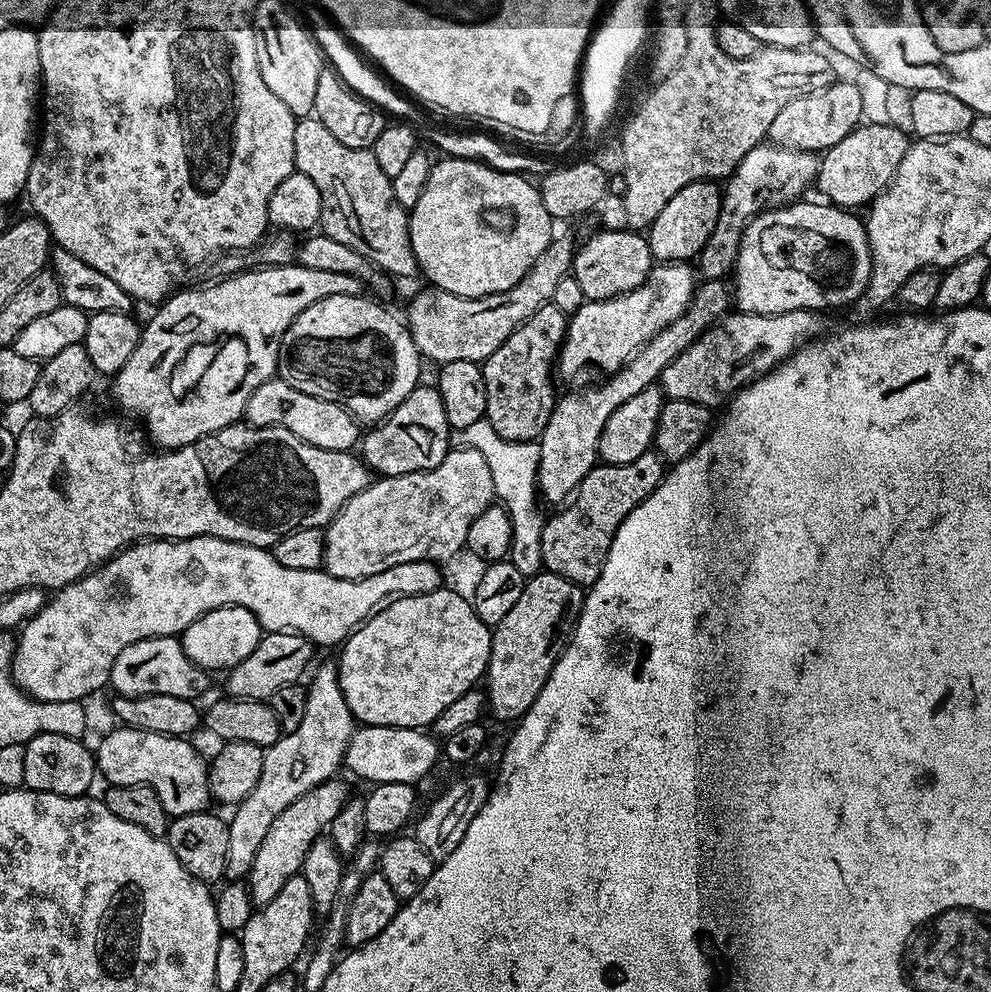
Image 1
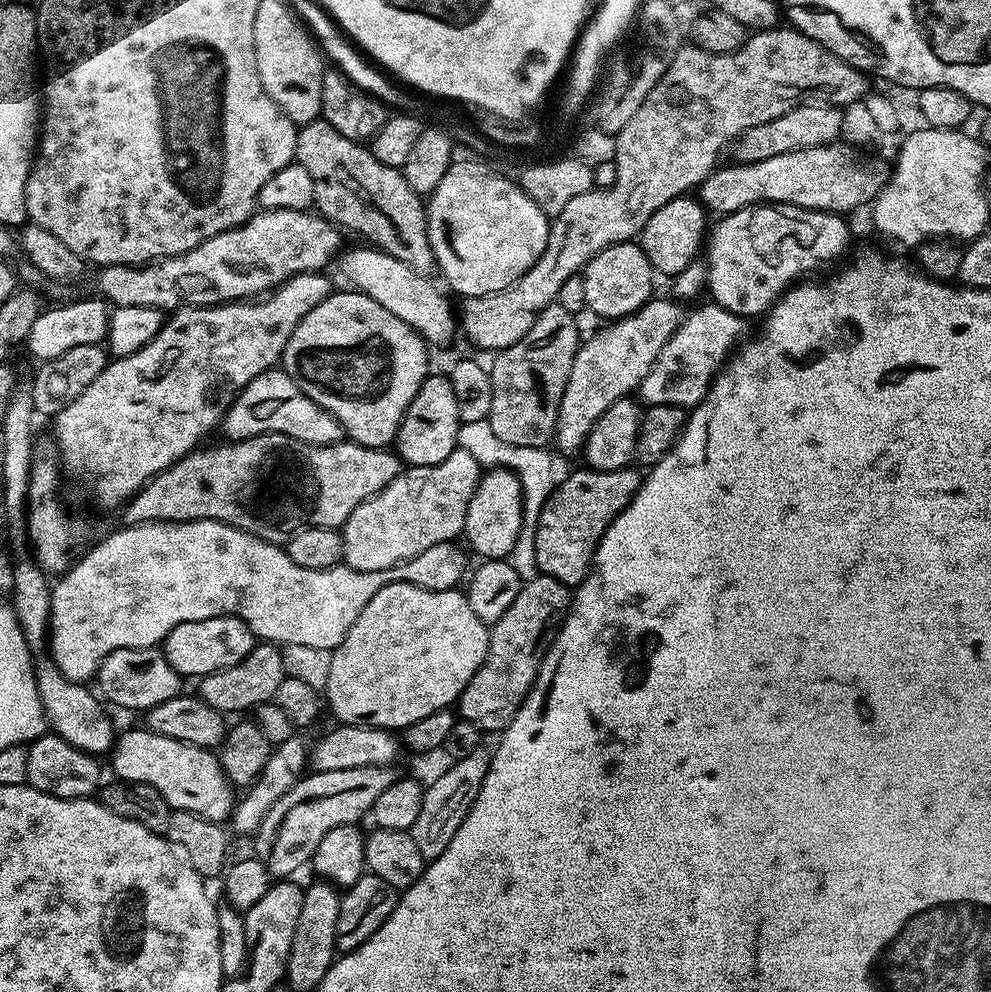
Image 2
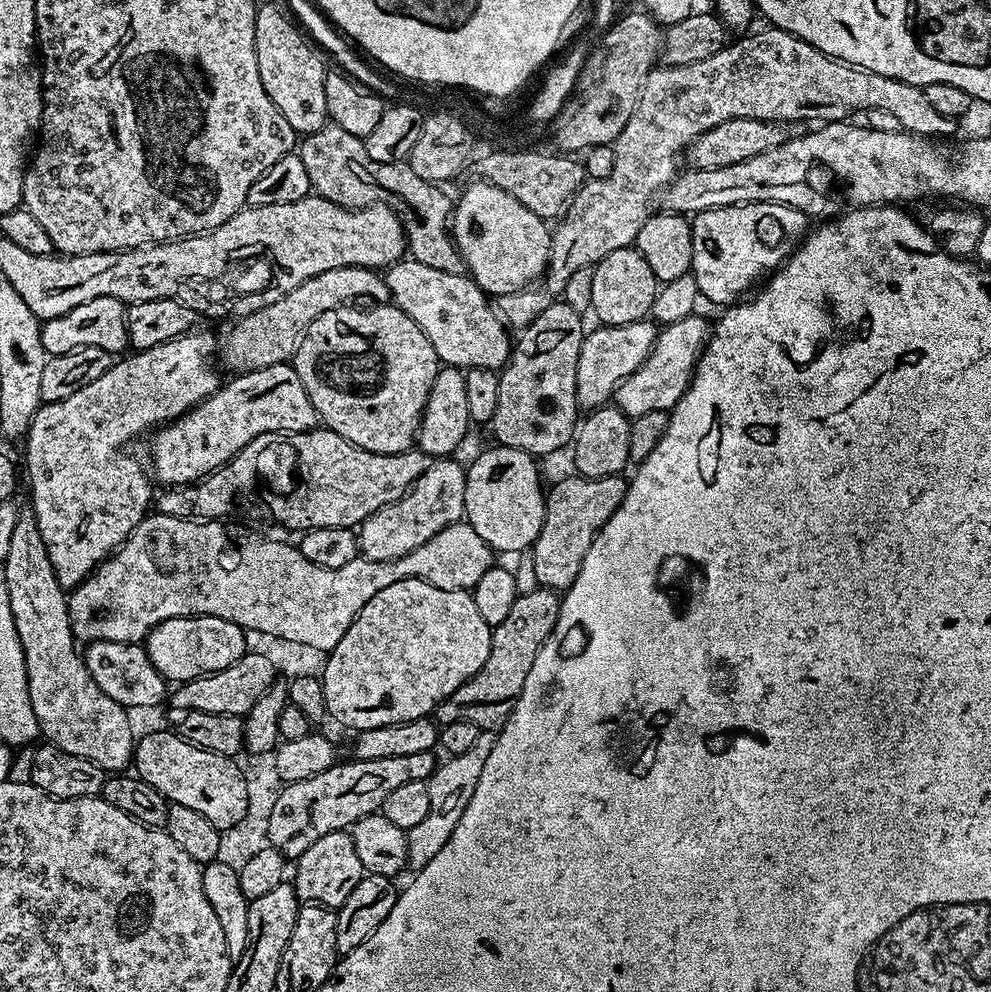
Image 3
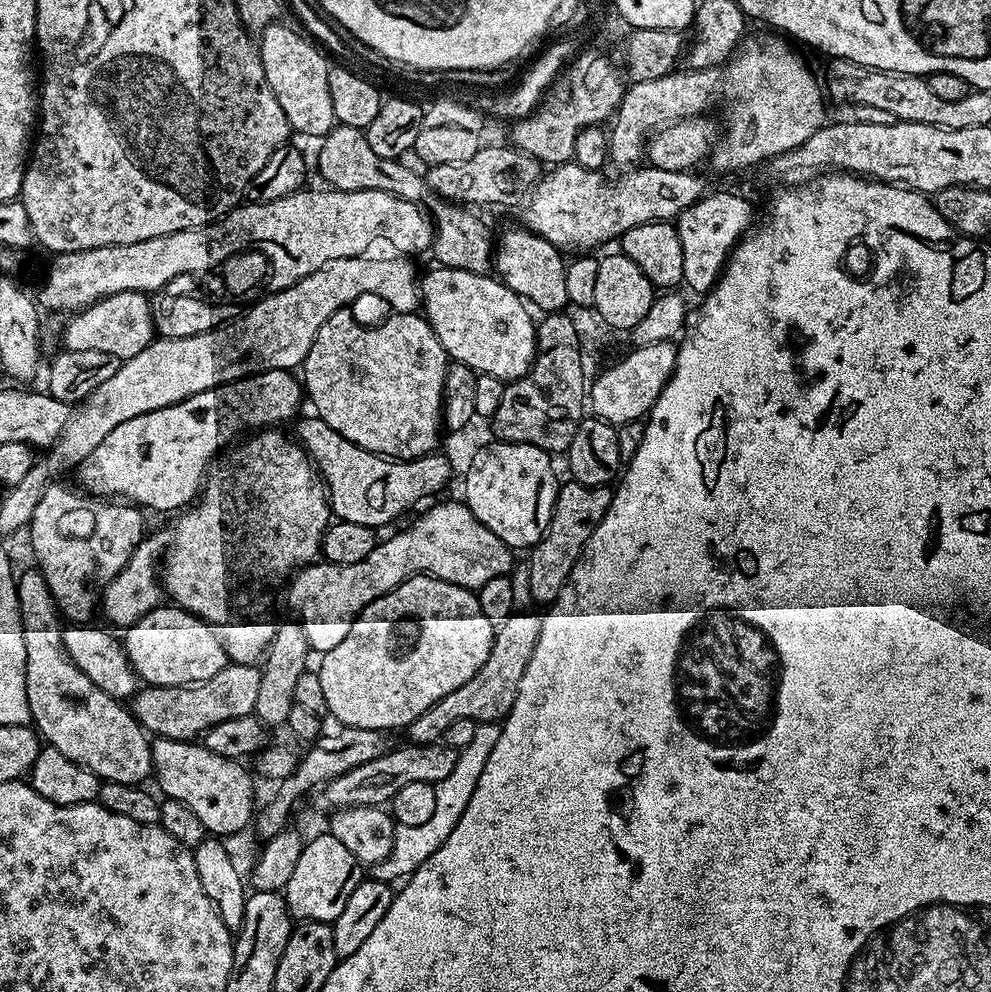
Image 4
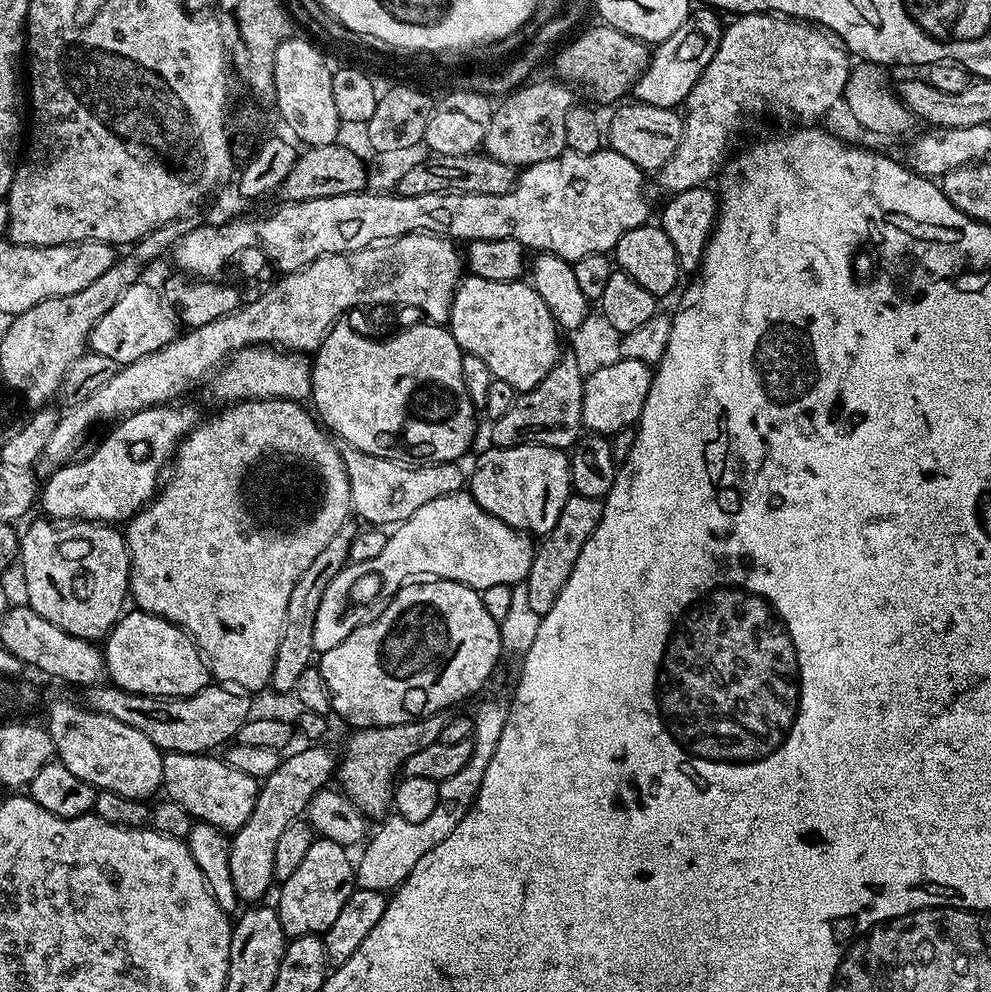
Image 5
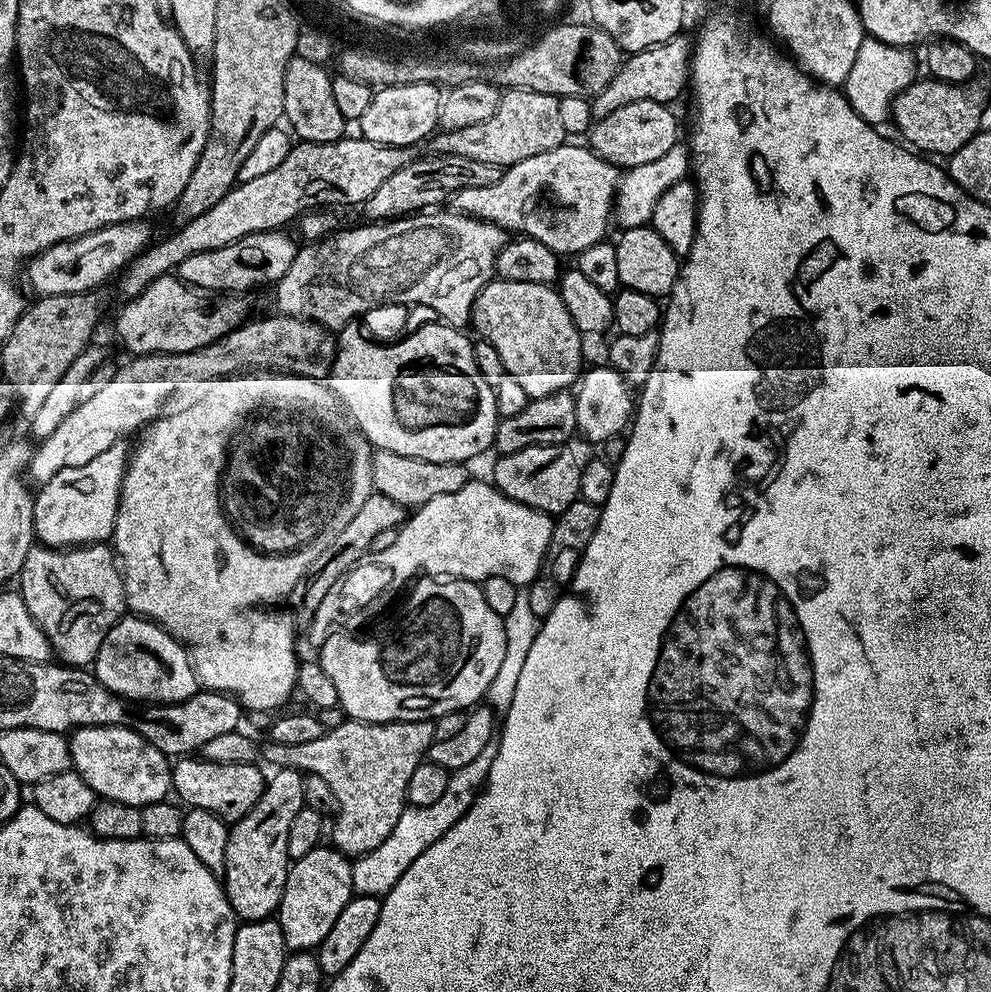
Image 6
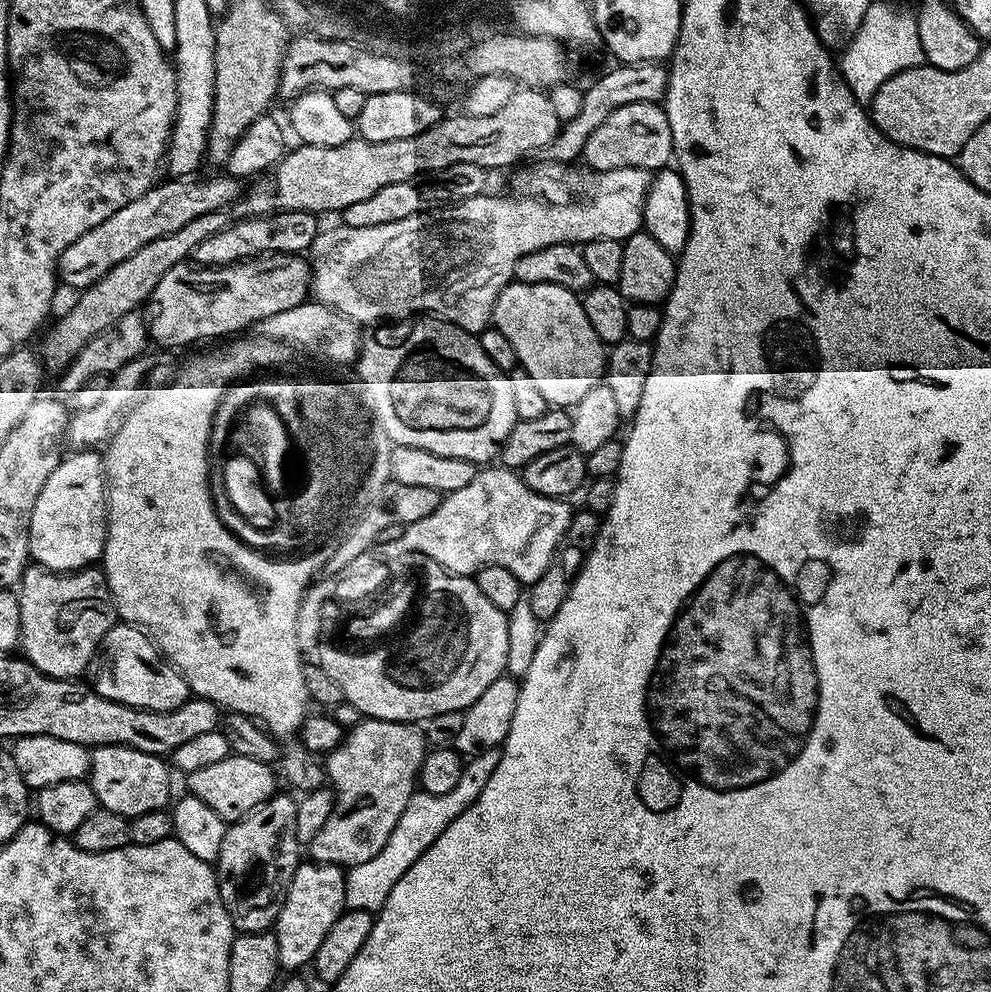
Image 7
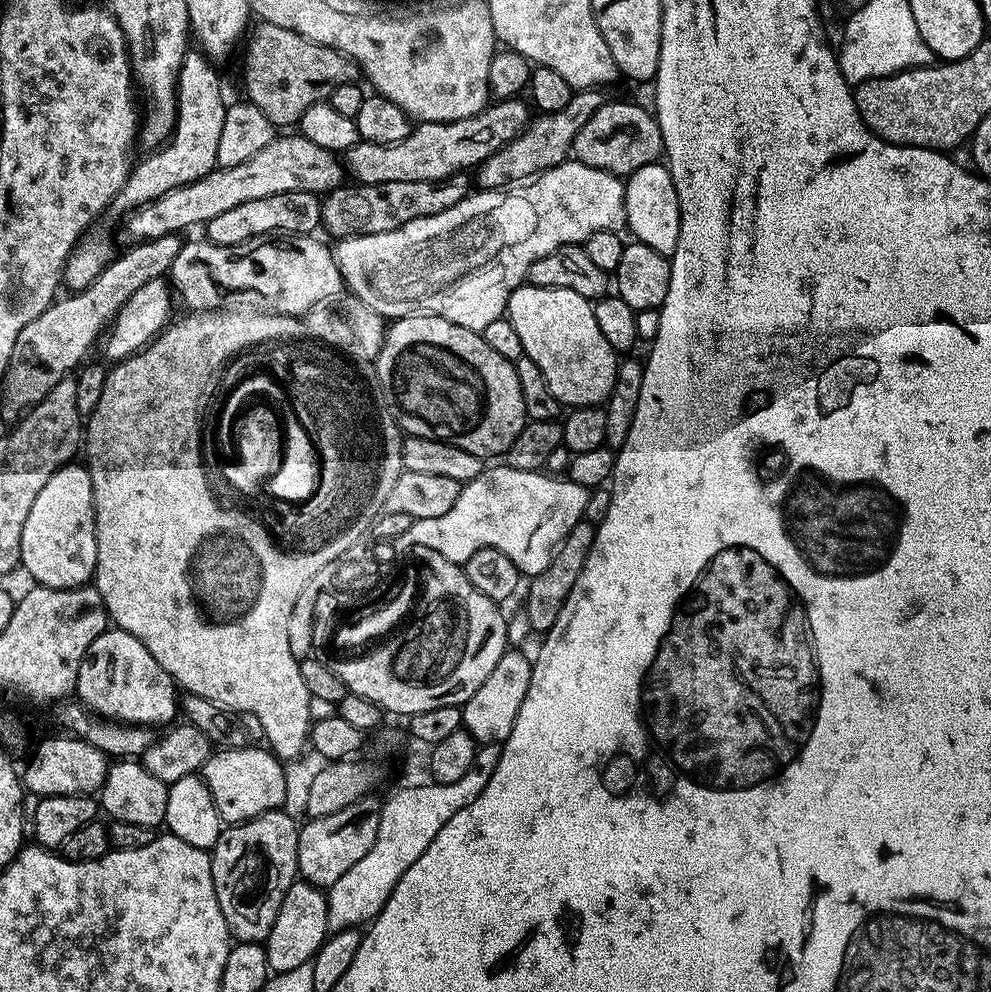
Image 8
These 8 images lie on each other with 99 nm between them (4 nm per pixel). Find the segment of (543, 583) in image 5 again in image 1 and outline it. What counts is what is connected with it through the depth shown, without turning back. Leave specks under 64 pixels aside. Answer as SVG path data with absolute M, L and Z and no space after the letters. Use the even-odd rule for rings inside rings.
M652 450L634 458L634 462L597 463L571 496L553 511L556 513L545 519L542 530L544 568L566 578L573 586L591 586L600 576L600 567L617 525L656 489L665 474L665 461Z

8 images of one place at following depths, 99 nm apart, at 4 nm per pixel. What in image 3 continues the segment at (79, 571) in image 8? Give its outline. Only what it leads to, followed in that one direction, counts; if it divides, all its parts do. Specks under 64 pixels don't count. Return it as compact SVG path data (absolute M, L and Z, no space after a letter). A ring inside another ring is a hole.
M291 363L275 364L259 368L253 372L241 372L231 377L232 381L221 383L216 393L208 396L198 406L194 406L177 420L157 427L151 433L152 464L156 467L156 476L164 486L194 484L203 480L224 464L228 464L250 441L267 432L308 432L317 427L318 417Z

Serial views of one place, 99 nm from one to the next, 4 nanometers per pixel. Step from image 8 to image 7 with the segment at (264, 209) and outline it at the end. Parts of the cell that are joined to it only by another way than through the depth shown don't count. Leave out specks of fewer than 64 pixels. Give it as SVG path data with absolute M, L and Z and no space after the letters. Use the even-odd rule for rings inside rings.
M277 212L270 216L240 218L218 234L206 238L206 242L198 242L191 259L206 268L221 268L224 264L237 264L240 260L265 254L304 254L311 249L316 237L316 220L310 212Z

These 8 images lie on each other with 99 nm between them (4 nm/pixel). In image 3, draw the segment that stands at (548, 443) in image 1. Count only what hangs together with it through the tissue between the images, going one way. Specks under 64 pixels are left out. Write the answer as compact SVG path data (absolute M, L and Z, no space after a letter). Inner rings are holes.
M645 318L638 322L626 322L622 326L605 324L596 326L596 329L589 331L582 342L582 350L578 354L578 384L576 386L576 403L581 409L591 410L593 408L605 407L615 397L616 387L621 384L626 377L634 374L642 362L652 353L653 346L656 345L657 325L651 319Z

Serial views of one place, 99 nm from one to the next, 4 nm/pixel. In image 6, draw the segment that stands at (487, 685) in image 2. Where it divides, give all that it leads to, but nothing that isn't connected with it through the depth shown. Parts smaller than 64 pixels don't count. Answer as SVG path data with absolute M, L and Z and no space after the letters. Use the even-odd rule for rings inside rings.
M345 719L342 726L330 728L324 731L318 738L314 738L314 742L301 742L299 746L286 746L285 744L265 743L262 748L262 760L268 764L276 764L286 768L295 768L297 770L307 770L313 776L320 776L322 782L326 782L326 786L330 786L330 790L334 790L334 798L336 799L336 810L334 819L330 824L330 836L332 832L331 847L343 852L349 858L365 856L370 850L374 850L378 846L382 846L382 842L386 842L386 838L390 838L390 830L394 830L394 825L398 823L398 818L402 818L408 795L406 794L406 786L410 786L410 774L414 774L414 770L418 770L418 766L427 757L428 748L432 741L436 739L436 726L431 720L400 720L397 724L363 724L360 720Z

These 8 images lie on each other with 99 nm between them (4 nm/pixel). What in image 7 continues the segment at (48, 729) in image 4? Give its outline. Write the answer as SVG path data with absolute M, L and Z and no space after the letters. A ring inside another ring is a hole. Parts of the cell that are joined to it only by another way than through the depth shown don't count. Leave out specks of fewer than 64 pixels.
M117 744L98 746L91 749L91 753L92 761L88 767L87 779L92 785L99 807L114 810L114 814L129 818L169 807L168 795L172 792L173 773L161 757Z

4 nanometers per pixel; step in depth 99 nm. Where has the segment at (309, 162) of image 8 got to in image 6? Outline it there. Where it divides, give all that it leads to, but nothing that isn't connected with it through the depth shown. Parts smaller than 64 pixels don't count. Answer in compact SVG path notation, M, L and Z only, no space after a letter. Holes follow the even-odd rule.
M127 220L88 232L85 236L58 242L27 261L26 280L28 276L28 284L36 291L37 297L99 289L99 284L106 283L112 275L115 277L127 268L132 259L148 246L150 237L146 225L144 220Z

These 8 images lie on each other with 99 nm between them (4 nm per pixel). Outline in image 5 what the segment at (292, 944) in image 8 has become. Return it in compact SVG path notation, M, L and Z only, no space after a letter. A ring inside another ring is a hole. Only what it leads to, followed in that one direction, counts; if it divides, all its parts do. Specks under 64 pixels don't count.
M323 838L313 839L306 858L302 858L302 866L290 874L279 885L280 901L274 904L278 918L282 922L285 937L315 936L323 934L334 926L334 921L346 906L350 894L356 891L356 866L349 849L338 842L330 842Z

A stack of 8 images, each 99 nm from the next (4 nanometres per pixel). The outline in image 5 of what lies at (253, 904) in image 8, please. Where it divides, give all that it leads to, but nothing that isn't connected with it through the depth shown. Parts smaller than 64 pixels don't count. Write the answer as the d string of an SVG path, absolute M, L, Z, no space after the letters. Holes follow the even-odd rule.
M304 746L293 756L285 755L280 765L260 784L260 793L254 802L250 818L238 829L230 840L230 878L234 878L234 890L244 902L260 902L274 884L274 850L278 837L290 822L301 819L308 811L310 798L319 788L329 787L338 768L338 756L328 746Z

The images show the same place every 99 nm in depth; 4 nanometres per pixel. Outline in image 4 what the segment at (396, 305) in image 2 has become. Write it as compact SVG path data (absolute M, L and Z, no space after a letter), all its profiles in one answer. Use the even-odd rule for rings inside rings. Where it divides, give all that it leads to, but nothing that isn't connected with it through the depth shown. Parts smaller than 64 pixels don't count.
M432 266L428 273L423 273L419 281L422 297L422 312L428 325L434 330L438 342L446 350L449 361L470 366L477 374L490 374L494 378L511 382L522 378L536 361L536 326L529 305L521 300L519 294L506 287L499 278L489 274L479 276L466 270Z

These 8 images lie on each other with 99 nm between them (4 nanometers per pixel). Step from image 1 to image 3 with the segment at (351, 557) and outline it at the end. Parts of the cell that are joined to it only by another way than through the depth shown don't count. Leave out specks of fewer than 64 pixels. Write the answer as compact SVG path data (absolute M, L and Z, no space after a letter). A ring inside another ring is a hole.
M440 458L433 462L398 502L378 510L359 525L360 556L378 562L397 560L410 554L410 550L431 545L434 534L446 530L446 526L461 523L465 519L465 471L465 465L460 465L456 458Z

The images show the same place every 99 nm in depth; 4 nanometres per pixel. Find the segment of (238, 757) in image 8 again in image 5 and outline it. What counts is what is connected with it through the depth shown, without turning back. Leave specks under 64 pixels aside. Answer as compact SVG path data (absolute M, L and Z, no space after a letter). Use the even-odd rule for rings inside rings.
M165 752L162 762L162 792L165 797L178 806L182 806L197 821L213 824L225 834L234 834L250 818L254 810L254 802L260 793L260 784L250 774L242 774L242 770L234 770L227 759L216 757L216 754L182 754L181 752Z

